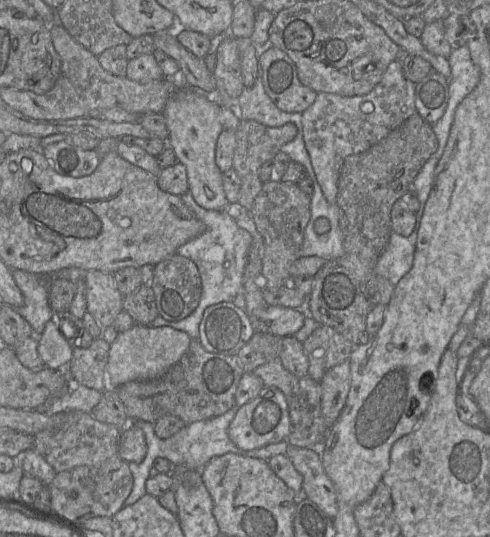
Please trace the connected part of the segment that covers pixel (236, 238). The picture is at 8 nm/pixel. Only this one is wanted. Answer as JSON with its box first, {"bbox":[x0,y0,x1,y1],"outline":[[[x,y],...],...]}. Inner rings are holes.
{"bbox":[148,191,252,340],"outline":[[[190,191],[180,196],[182,201],[195,213],[204,226],[204,232],[198,237],[180,246],[176,254],[191,259],[198,267],[202,280],[202,295],[197,308],[180,321],[167,321],[160,315],[148,326],[172,327],[186,332],[193,340],[199,339],[200,322],[205,310],[221,302],[233,302],[236,295],[242,292],[244,269],[249,247],[252,243],[250,233],[240,228],[235,220],[235,208],[225,210],[207,210],[199,206]]]}

